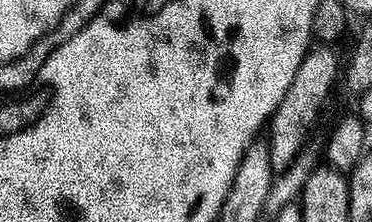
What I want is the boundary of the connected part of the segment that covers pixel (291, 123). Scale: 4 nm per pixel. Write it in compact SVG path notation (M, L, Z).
M315 46L315 47L312 47L310 51L308 51L307 57L304 58L303 61L301 62L301 66L297 66L297 75L293 77L293 83L289 86L289 90L285 90L285 98L281 98L281 106L277 106L277 110L273 113L273 115L271 115L271 119L269 121L269 132L271 128L271 137L268 137L265 143L267 143L267 145L269 146L269 160L276 174L284 173L286 169L290 166L290 164L293 163L295 159L299 158L300 153L303 152L304 149L308 147L309 141L307 141L307 139L310 138L311 131L314 130L315 123L318 122L319 115L322 114L323 107L326 106L327 99L330 98L331 91L334 90L335 84L337 88L337 81L340 79L340 76L341 76L341 60L339 64L339 56L331 48L334 48L334 47Z

